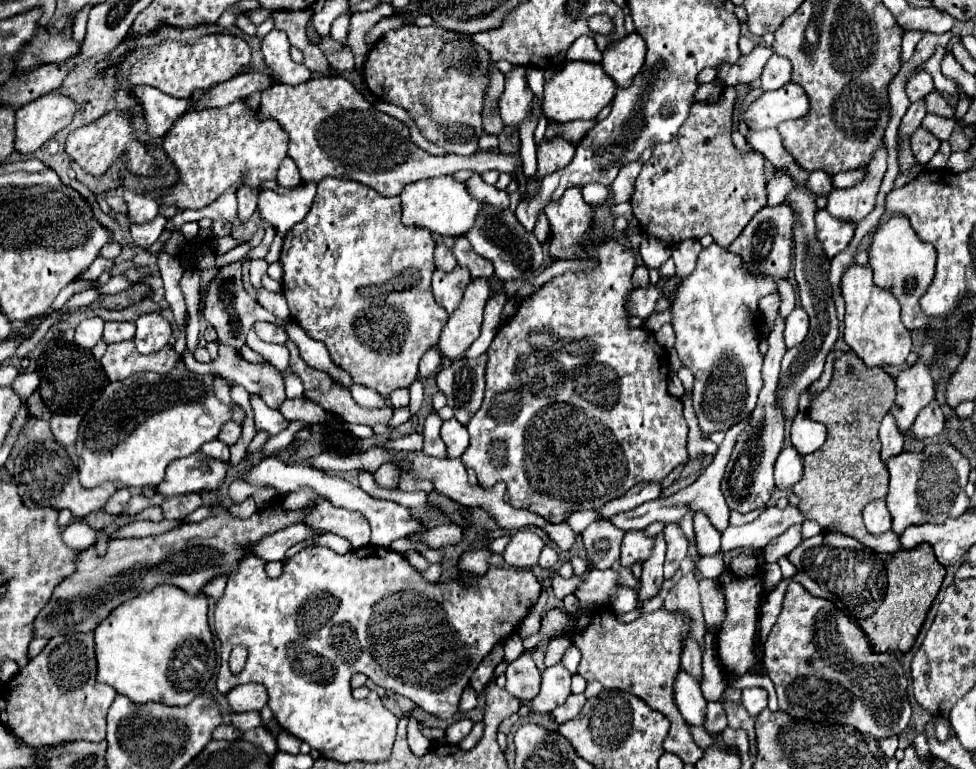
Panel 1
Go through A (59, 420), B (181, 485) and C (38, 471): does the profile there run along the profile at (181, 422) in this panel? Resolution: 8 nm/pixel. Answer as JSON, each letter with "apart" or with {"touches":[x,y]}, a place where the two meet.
{"A":{"touches":[78,432]},"B":{"touches":[172,461]},"C":{"touches":[92,487]}}

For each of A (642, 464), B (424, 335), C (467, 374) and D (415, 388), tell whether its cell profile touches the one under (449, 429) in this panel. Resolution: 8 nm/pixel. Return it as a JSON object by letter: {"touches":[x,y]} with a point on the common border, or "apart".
{"A":{"touches":[468,440]},"B":"apart","C":{"touches":[459,421]},"D":"apart"}

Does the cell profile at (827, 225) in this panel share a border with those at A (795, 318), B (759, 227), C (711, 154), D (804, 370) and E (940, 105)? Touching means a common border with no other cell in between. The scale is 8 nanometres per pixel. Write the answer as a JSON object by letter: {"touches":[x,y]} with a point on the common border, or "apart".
{"A":"apart","B":"apart","C":"apart","D":{"touches":[817,238]},"E":"apart"}

